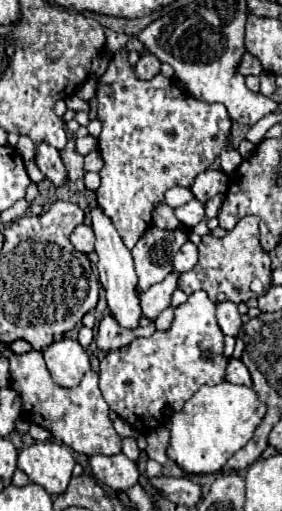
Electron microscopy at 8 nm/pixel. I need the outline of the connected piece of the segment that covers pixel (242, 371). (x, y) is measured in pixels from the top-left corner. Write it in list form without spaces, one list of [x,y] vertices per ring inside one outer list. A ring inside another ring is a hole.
[[[234,357],[228,359],[228,369],[226,369],[226,377],[224,379],[228,383],[238,383],[238,385],[252,387],[252,379],[250,379],[250,373],[248,373],[246,365],[240,359],[234,359]]]

